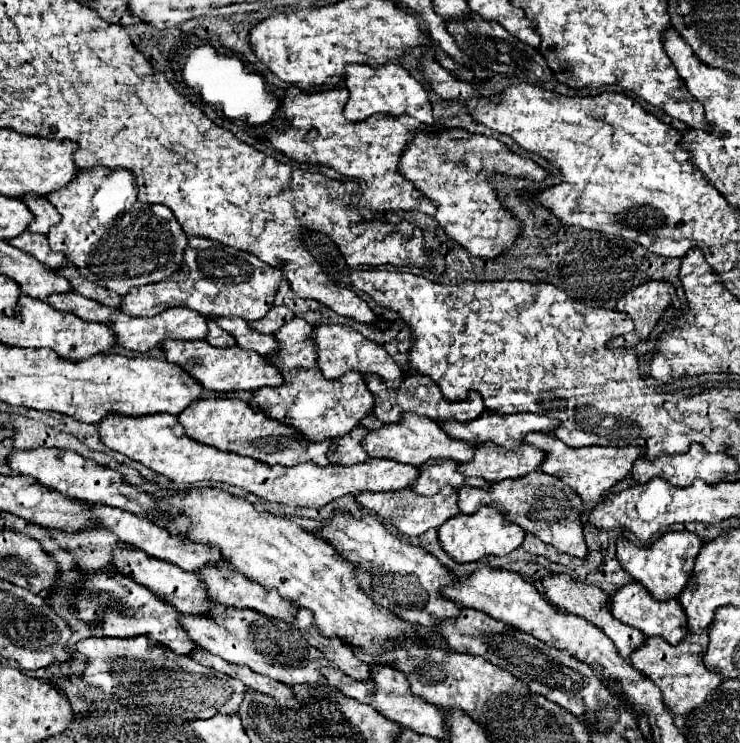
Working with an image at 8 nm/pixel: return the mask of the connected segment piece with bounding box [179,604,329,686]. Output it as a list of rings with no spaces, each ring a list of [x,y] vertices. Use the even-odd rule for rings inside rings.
[[[213,604],[213,608],[207,614],[187,614],[187,616],[181,616],[179,622],[197,646],[225,658],[231,664],[249,666],[257,674],[269,676],[287,686],[305,684],[305,682],[311,686],[325,684],[325,678],[321,676],[319,668],[329,664],[325,662],[323,654],[317,648],[313,648],[301,636],[301,632],[295,630],[285,620],[269,618],[249,608],[239,610],[239,608]]]

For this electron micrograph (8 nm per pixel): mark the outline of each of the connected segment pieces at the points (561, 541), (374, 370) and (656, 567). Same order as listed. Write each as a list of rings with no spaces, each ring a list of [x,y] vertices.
[[[537,470],[515,480],[503,480],[491,484],[489,490],[471,488],[471,486],[459,488],[459,506],[463,514],[473,514],[483,504],[501,510],[511,522],[519,524],[525,532],[531,532],[541,542],[557,548],[559,552],[565,552],[575,558],[585,558],[589,554],[589,548],[583,538],[583,524],[581,524],[585,502],[557,476]]]
[[[333,324],[333,326],[315,326],[313,338],[317,342],[317,366],[321,368],[323,376],[327,380],[337,380],[349,370],[357,370],[363,374],[377,374],[389,388],[399,388],[405,374],[403,370],[391,360],[391,356],[385,352],[385,348],[363,334],[355,332],[349,326],[343,324]]]
[[[665,532],[655,544],[639,548],[631,546],[627,538],[617,540],[617,558],[621,562],[621,568],[631,574],[637,582],[641,582],[653,598],[657,600],[671,600],[679,598],[679,594],[685,590],[691,572],[693,572],[693,562],[701,550],[703,542],[693,534],[693,532]]]

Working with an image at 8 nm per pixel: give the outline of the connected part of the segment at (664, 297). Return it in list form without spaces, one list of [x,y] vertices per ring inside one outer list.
[[[647,280],[619,298],[617,310],[627,312],[633,318],[637,338],[645,340],[669,304],[677,306],[673,284],[663,280]]]

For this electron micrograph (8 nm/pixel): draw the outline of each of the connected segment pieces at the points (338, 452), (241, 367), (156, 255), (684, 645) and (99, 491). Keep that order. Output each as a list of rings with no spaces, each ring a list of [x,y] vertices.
[[[357,426],[353,428],[353,432],[341,436],[341,438],[335,438],[333,440],[333,452],[331,452],[331,458],[333,458],[333,464],[359,464],[359,462],[365,462],[369,458],[369,454],[365,452],[363,448],[363,440],[367,438],[369,430],[365,426]]]
[[[207,340],[195,342],[165,342],[163,350],[167,352],[167,360],[179,364],[187,370],[205,390],[215,392],[237,392],[237,390],[259,390],[263,386],[283,386],[285,378],[277,366],[273,366],[265,356],[243,350],[243,348],[215,348]]]
[[[81,170],[69,186],[53,190],[47,200],[61,214],[61,222],[49,230],[49,246],[63,252],[91,282],[125,296],[133,288],[169,280],[179,272],[189,238],[167,206],[137,200],[137,182],[129,170]]]
[[[705,632],[687,634],[683,638],[683,642],[679,642],[677,646],[665,642],[659,636],[653,636],[653,638],[647,638],[645,644],[631,654],[631,664],[633,664],[633,668],[637,668],[639,672],[643,672],[647,678],[653,680],[653,684],[663,694],[665,706],[671,712],[683,716],[683,714],[689,714],[691,710],[695,710],[697,706],[701,706],[705,702],[705,698],[709,694],[713,694],[713,690],[717,690],[717,686],[723,682],[721,674],[713,674],[713,670],[707,670],[703,664],[705,644],[707,644]]]
[[[37,448],[37,450],[13,450],[7,456],[7,466],[15,472],[15,474],[25,474],[25,476],[33,476],[37,482],[41,482],[47,488],[53,488],[69,498],[75,500],[83,500],[89,504],[109,504],[121,510],[129,510],[133,514],[141,514],[141,516],[157,516],[161,510],[157,506],[157,502],[143,490],[125,484],[121,474],[117,470],[111,468],[103,468],[99,464],[95,464],[93,460],[87,460],[71,450],[59,450],[59,448]]]

